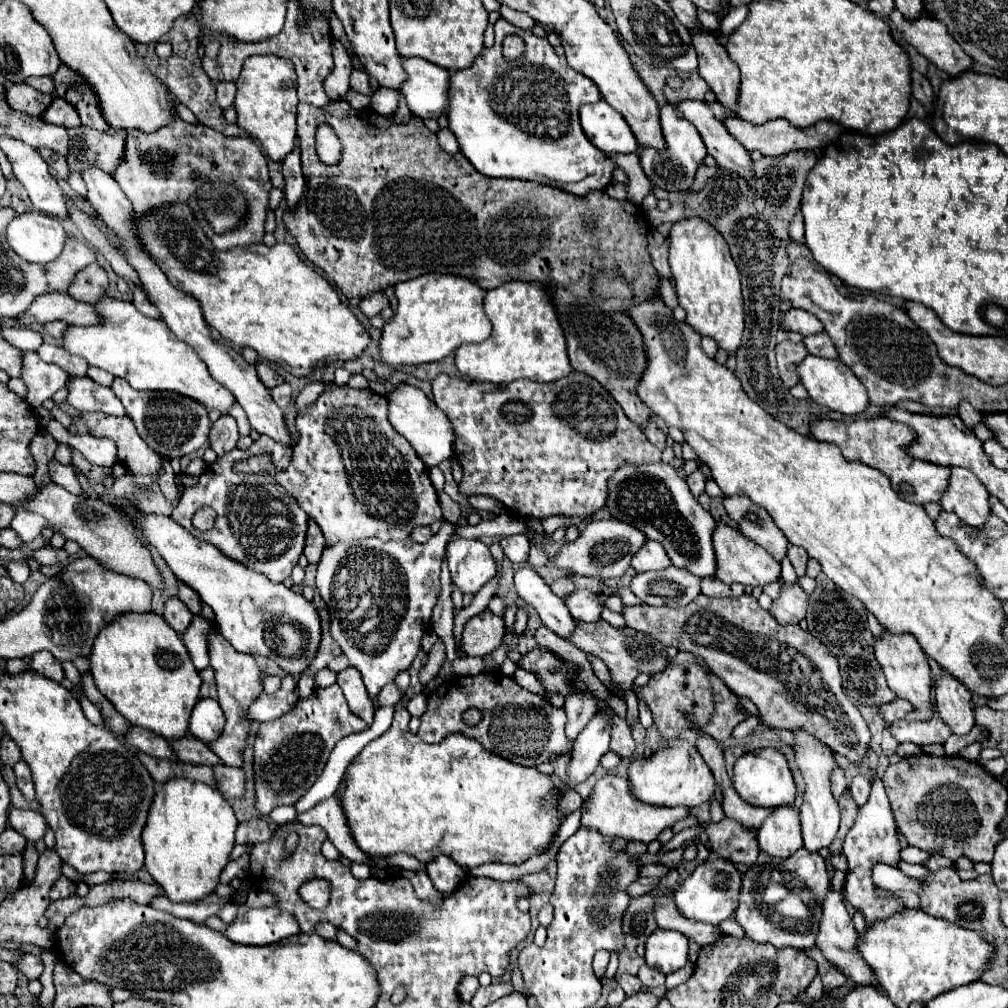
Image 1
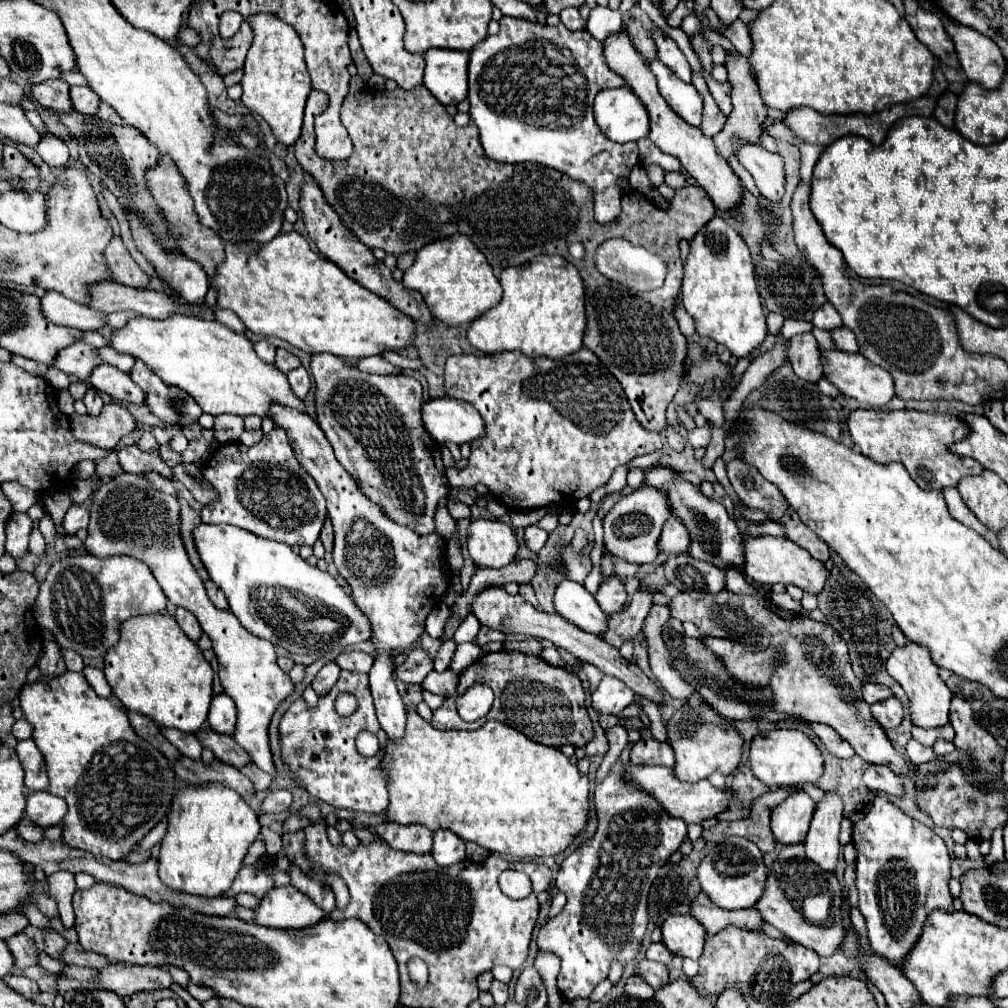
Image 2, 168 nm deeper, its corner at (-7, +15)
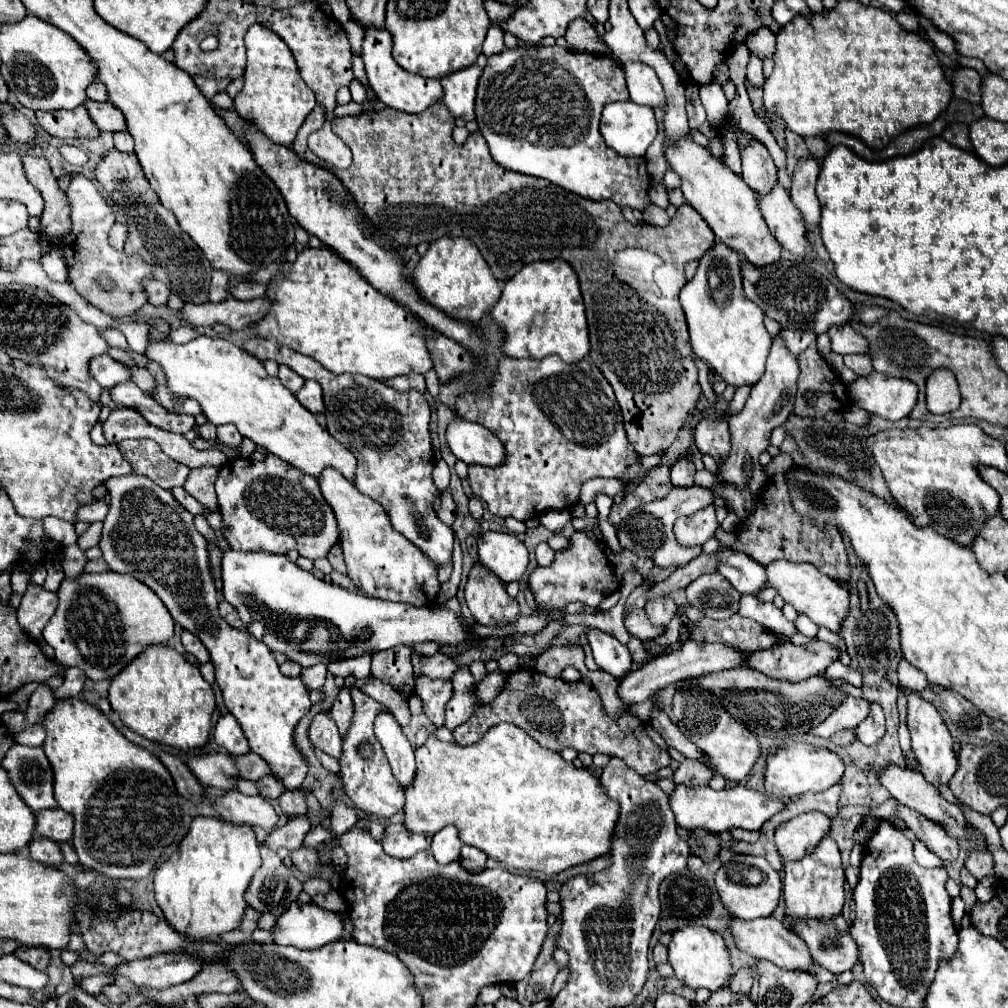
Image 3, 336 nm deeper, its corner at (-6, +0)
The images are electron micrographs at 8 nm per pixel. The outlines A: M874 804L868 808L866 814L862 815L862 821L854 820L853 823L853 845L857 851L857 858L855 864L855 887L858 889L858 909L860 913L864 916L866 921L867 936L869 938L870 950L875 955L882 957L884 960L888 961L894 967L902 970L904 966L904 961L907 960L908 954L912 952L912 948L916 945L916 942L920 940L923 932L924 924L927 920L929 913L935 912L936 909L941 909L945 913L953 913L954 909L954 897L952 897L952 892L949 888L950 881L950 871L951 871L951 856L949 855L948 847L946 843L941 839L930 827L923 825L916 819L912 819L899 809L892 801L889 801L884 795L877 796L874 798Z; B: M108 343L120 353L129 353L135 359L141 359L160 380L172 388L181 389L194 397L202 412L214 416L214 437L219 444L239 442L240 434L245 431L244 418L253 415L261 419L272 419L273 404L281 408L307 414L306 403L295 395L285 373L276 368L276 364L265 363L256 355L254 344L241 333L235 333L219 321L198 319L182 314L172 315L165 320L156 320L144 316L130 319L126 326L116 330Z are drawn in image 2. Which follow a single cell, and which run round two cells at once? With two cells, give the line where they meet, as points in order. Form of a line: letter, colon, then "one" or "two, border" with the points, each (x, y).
A: one
B: two, border (214, 416), (221, 412), (230, 412), (239, 414), (243, 418)

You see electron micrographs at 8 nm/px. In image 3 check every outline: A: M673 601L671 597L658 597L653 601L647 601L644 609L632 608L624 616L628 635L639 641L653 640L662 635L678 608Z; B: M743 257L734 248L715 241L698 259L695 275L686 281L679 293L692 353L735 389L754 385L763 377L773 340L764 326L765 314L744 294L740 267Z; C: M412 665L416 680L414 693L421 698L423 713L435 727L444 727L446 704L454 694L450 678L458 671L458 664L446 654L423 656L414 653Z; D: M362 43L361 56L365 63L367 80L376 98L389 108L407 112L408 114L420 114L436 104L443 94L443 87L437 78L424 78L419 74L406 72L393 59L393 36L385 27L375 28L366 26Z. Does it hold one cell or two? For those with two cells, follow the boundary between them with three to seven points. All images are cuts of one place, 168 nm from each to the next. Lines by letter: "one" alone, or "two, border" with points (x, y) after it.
A: two, border (644, 609), (648, 619), (659, 626), (665, 627)
B: one
C: two, border (449, 679), (431, 679), (422, 676), (416, 681)
D: one

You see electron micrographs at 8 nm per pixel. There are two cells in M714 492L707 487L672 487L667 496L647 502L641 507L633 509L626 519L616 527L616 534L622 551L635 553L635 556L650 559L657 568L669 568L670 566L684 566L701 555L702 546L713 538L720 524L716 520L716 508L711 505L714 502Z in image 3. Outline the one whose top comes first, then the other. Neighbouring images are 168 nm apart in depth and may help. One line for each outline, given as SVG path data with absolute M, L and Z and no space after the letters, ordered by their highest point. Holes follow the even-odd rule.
M672 487L667 496L647 502L633 509L626 519L616 527L616 534L622 551L635 553L635 556L650 559L657 568L684 566L701 555L701 547L684 548L675 539L673 527L680 517L695 514L714 502L714 492L707 487Z
M709 505L695 514L680 517L676 520L673 532L679 545L684 548L702 547L713 538L720 524L716 520L716 508Z

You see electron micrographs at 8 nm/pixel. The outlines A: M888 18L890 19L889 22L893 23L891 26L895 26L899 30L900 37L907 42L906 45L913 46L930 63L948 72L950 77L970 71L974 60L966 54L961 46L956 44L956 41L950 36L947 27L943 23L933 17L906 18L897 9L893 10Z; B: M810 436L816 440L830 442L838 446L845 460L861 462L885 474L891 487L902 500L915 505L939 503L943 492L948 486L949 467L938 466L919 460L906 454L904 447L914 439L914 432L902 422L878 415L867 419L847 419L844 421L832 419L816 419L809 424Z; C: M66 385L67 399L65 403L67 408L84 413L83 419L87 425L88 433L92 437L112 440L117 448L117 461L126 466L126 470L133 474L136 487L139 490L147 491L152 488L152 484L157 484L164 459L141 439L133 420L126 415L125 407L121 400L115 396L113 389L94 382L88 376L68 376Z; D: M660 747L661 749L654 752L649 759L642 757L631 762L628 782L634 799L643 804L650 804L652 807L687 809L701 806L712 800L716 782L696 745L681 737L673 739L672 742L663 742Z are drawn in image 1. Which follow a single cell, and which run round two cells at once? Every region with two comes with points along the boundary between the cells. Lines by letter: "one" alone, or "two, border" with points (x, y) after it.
A: one
B: one
C: two, border (84, 414), (86, 412), (101, 412), (112, 415), (125, 415)
D: one

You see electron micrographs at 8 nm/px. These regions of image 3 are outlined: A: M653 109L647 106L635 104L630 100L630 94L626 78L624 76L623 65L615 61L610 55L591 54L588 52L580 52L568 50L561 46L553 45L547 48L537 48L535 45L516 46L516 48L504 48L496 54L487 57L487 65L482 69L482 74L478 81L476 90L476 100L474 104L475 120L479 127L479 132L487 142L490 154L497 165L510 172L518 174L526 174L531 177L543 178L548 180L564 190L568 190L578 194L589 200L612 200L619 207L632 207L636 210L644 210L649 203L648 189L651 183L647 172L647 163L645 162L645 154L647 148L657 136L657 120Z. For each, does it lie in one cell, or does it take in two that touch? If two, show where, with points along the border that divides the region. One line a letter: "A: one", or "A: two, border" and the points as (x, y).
A: two, border (629, 100), (608, 103), (601, 111), (598, 130), (602, 140), (621, 155), (643, 158)

